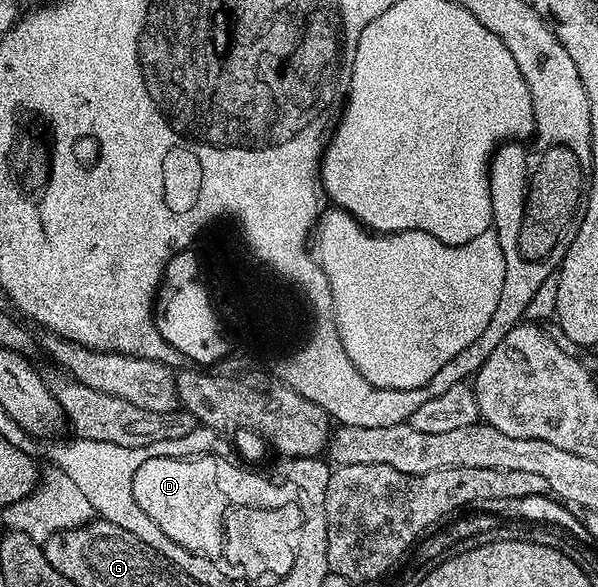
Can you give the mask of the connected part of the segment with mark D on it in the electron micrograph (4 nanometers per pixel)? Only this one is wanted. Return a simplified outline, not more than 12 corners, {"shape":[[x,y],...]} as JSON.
{"shape":[[214,453],[152,457],[136,505],[164,537],[218,550],[222,467]]}

